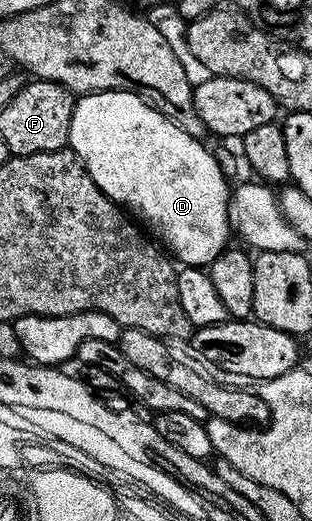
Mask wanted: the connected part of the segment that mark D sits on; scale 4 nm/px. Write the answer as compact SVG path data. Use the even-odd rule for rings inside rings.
M98 90L76 99L68 149L81 159L91 180L99 184L110 200L153 225L152 233L161 234L160 241L178 263L205 268L230 245L231 223L231 190L229 194L225 174L205 144L202 139L183 132L171 119L164 118L138 94L129 90Z

